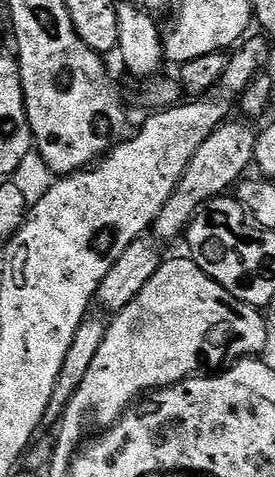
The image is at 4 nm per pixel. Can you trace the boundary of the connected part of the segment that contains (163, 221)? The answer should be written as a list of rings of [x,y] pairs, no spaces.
[[[229,120],[204,141],[202,148],[194,152],[182,180],[174,188],[170,200],[162,208],[154,223],[154,234],[160,238],[176,238],[185,233],[193,216],[212,198],[227,195],[249,173],[256,155],[257,131],[243,121]]]

